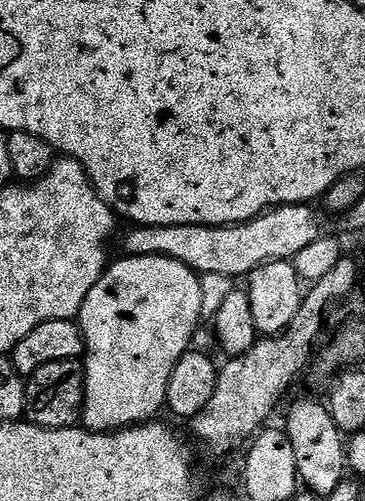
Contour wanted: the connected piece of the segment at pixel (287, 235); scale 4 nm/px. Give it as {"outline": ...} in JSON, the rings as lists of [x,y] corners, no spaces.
{"outline":[[[281,204],[271,208],[260,216],[243,221],[242,224],[220,224],[203,226],[133,226],[125,236],[125,256],[166,256],[183,262],[190,270],[198,274],[223,274],[234,278],[248,277],[259,266],[276,260],[296,261],[301,252],[323,236],[321,220],[317,217],[318,209],[309,204]]]}

